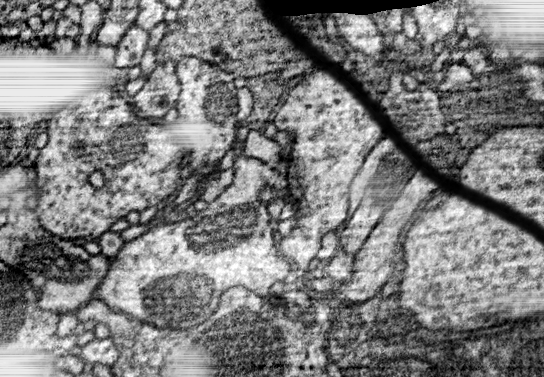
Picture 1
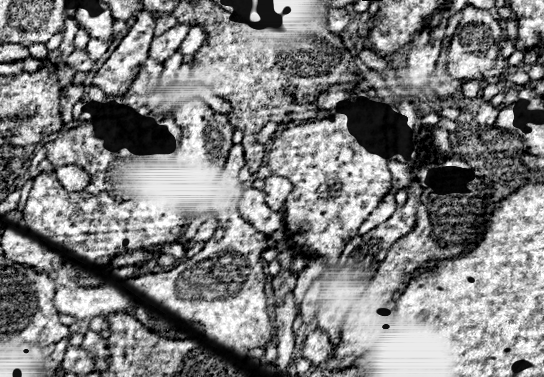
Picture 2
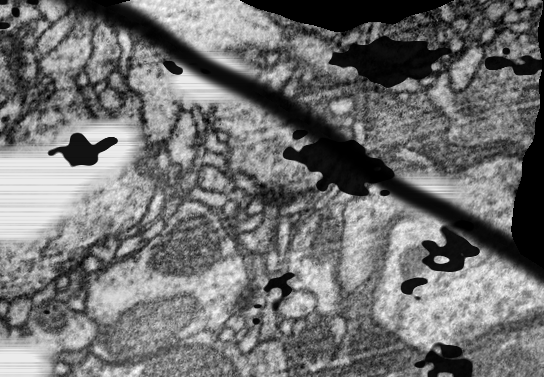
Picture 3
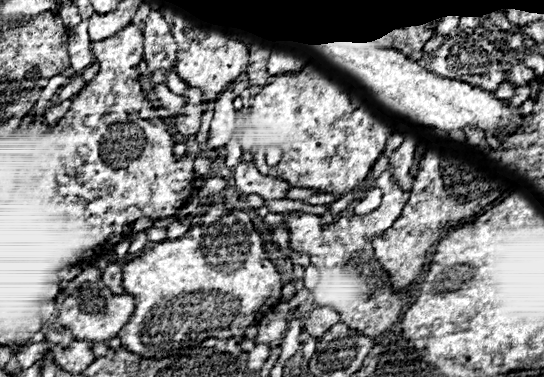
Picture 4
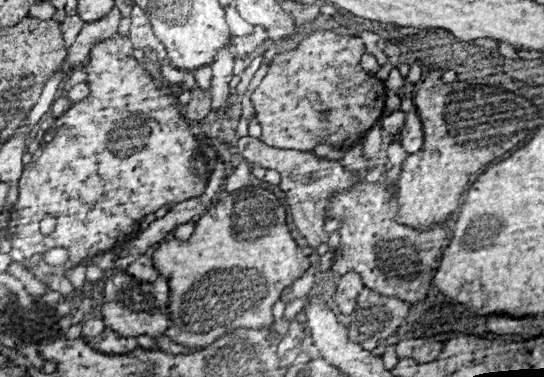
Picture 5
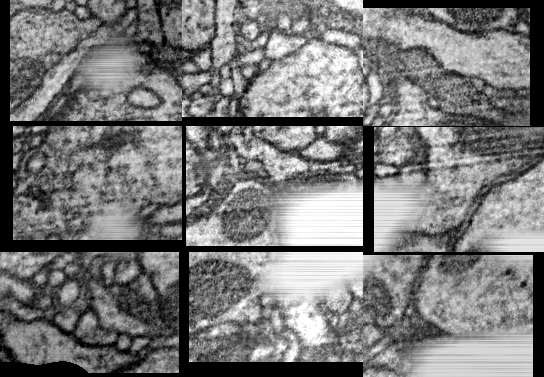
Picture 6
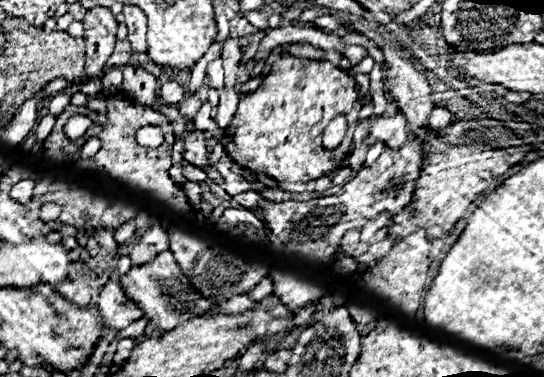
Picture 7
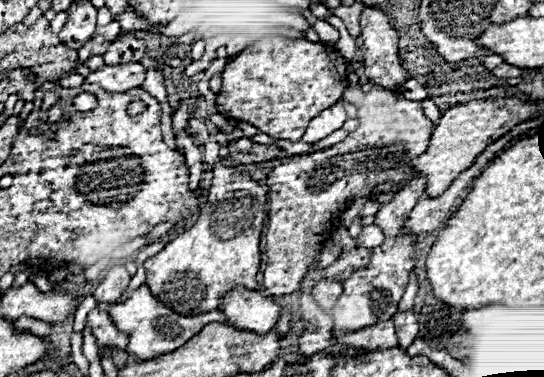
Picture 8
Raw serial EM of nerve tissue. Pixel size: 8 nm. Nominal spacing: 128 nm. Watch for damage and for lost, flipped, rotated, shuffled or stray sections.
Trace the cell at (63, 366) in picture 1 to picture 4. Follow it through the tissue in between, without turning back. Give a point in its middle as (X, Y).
(75, 359)

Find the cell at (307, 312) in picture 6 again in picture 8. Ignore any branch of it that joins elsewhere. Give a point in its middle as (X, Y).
(245, 309)

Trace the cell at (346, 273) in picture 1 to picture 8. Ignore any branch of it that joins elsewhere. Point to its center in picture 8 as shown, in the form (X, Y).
(326, 294)

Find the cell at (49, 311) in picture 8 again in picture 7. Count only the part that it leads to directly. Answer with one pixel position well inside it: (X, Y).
(30, 263)

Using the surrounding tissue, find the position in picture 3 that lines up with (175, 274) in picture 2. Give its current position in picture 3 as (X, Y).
(139, 259)

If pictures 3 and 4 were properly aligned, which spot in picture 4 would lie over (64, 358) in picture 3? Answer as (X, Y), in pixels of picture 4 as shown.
(85, 334)

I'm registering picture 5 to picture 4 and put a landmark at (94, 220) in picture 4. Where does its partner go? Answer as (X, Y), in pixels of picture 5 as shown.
(109, 212)

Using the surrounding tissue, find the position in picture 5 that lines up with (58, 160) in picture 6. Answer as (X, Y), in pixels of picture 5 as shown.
(59, 175)

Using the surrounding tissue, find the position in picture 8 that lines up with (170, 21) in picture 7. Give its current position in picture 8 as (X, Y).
(147, 3)

